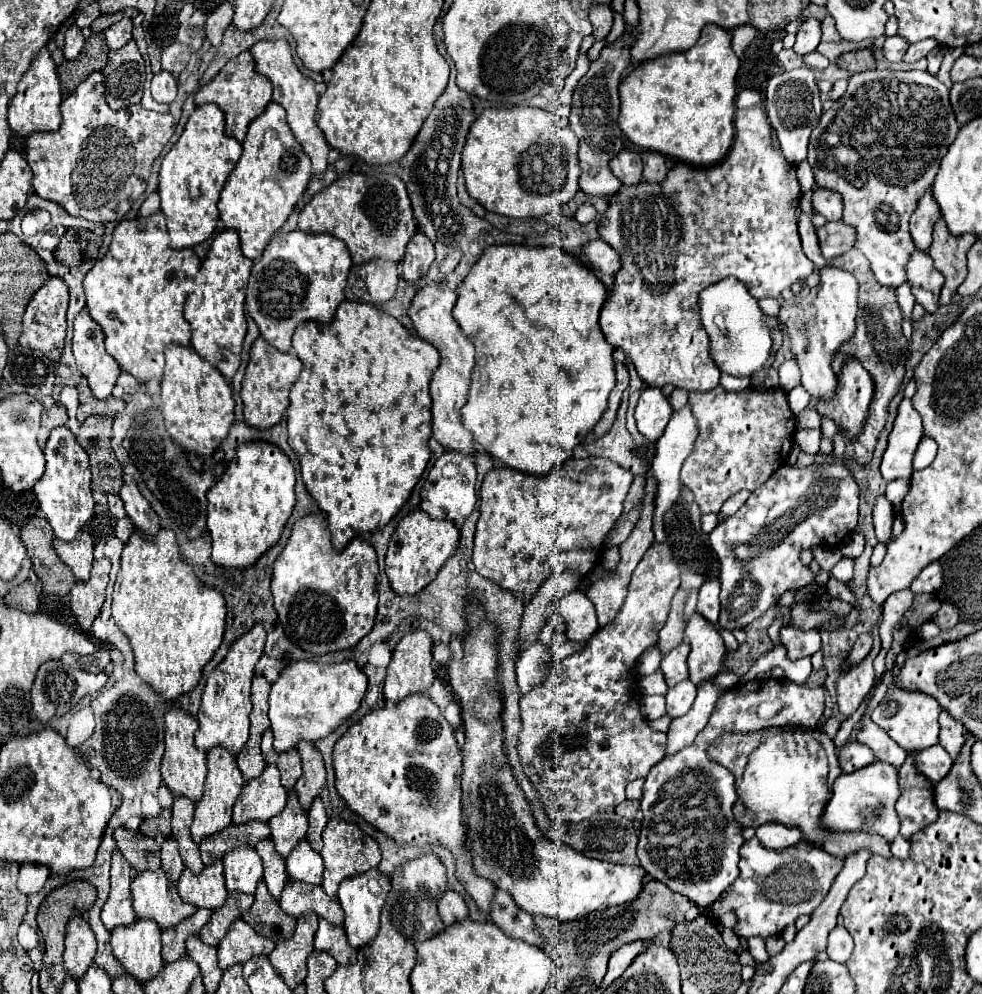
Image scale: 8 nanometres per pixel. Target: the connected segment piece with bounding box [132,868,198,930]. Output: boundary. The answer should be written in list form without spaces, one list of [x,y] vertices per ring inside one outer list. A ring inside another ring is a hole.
[[[162,868],[138,874],[132,882],[132,896],[136,916],[154,920],[162,930],[174,928],[198,910],[196,906],[182,902]]]

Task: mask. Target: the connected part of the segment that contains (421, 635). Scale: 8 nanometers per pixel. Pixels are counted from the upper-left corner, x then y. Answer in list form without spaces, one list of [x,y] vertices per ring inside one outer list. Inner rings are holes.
[[[416,630],[406,634],[394,648],[392,652],[392,660],[388,664],[388,674],[384,680],[384,700],[386,702],[400,702],[404,700],[408,694],[416,694],[416,692],[426,692],[434,682],[434,670],[432,670],[432,640],[428,632]]]

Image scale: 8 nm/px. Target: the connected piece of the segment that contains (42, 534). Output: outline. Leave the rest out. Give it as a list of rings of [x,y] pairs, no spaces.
[[[30,518],[20,530],[20,538],[28,550],[28,558],[32,560],[32,568],[40,578],[44,590],[48,594],[66,596],[74,586],[76,578],[72,570],[58,558],[52,550],[54,532],[44,518]]]

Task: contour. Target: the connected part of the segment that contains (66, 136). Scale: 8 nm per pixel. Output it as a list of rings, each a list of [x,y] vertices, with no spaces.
[[[94,72],[86,78],[74,94],[62,102],[62,126],[58,132],[36,132],[26,140],[26,160],[34,172],[34,192],[60,204],[70,216],[80,216],[92,222],[118,222],[132,208],[134,200],[144,192],[154,160],[174,134],[174,116],[152,112],[140,104],[126,106],[122,110],[110,110],[104,98],[104,76]]]

